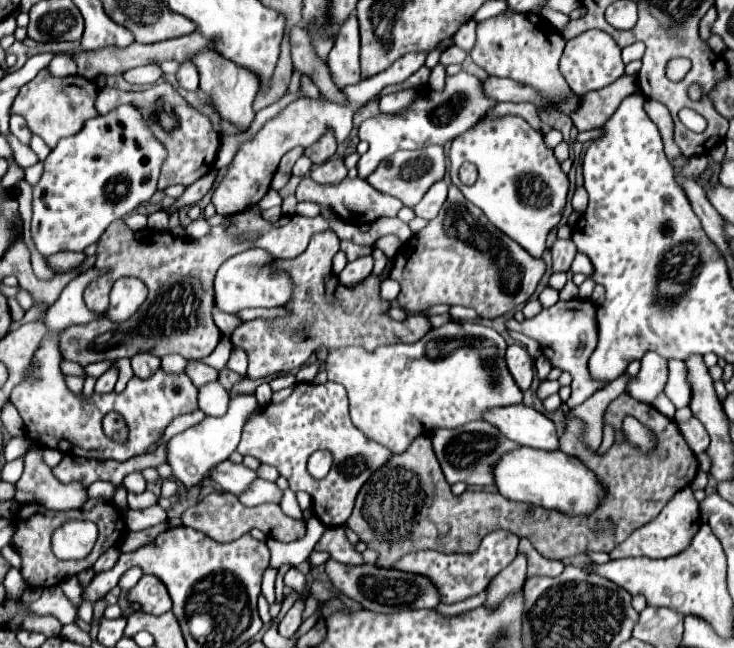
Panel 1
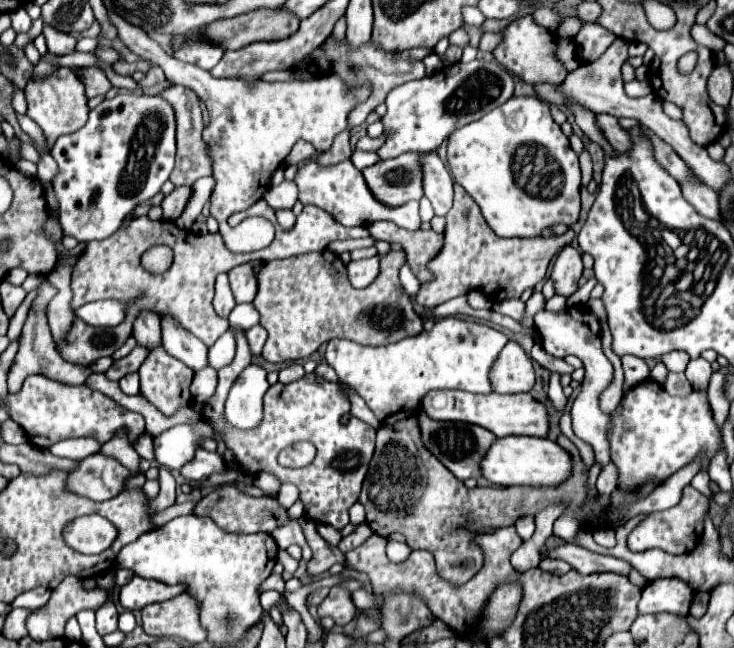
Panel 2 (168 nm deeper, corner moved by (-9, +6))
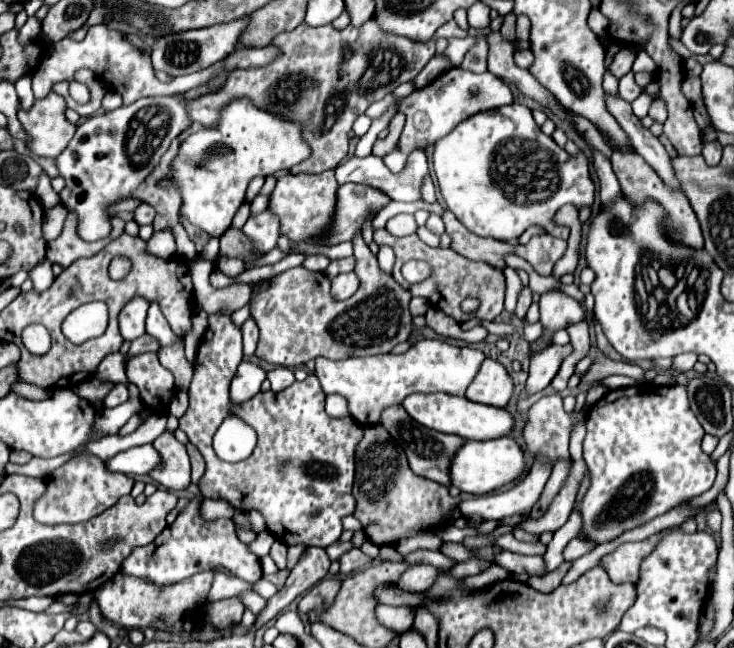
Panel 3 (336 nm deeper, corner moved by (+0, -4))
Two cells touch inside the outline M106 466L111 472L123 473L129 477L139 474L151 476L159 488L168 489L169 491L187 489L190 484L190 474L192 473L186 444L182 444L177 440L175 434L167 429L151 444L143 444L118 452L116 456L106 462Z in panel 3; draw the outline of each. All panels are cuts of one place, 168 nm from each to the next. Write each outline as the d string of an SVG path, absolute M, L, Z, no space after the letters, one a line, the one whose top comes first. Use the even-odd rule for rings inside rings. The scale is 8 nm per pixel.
M167 429L152 444L159 452L161 464L148 476L151 476L159 488L169 491L187 489L192 467L186 444L182 444L175 434Z
M143 444L118 452L106 462L111 472L123 473L129 477L147 476L156 468L159 468L161 458L153 444Z

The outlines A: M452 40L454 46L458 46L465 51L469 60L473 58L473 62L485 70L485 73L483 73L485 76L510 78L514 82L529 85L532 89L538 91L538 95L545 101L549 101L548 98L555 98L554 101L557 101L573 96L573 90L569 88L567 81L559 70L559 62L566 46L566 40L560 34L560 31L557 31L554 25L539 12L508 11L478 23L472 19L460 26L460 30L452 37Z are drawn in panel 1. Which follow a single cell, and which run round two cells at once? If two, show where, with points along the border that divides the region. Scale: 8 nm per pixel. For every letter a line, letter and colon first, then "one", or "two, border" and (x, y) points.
A: two, border (478, 23), (475, 27), (474, 45), (468, 56)

